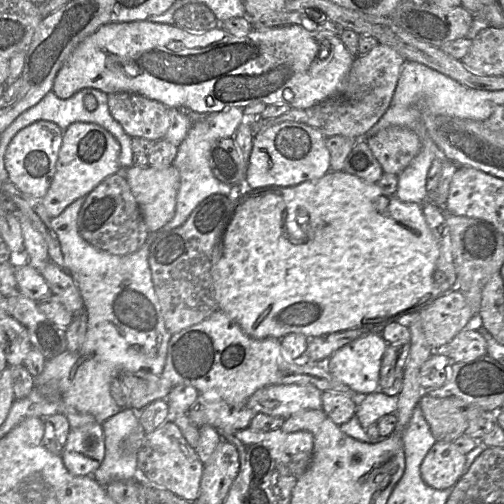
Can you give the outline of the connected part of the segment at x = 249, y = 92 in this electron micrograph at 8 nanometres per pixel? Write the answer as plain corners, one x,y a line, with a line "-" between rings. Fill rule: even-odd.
147,20
111,23
101,26
75,48
57,73
53,82
52,91
60,99
68,99
84,88
94,88
106,94
118,92
137,93
149,99
161,102
169,109
183,109
188,113
199,114
216,113
231,107
245,108
256,103
264,103
266,105
285,104
295,109
307,109
338,94
341,89
341,84
345,80
355,58
356,57
348,51
337,34
325,30
309,31
301,25
285,25
271,29
253,29
244,35
233,35
221,26
207,32
188,32
176,27
174,24
152,23

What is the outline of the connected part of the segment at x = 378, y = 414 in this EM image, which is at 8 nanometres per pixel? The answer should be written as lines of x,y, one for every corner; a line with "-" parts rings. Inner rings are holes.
382,391
367,394
357,405
355,416
358,417
362,427
366,429
372,423
389,413
396,413
398,407
398,395
389,396

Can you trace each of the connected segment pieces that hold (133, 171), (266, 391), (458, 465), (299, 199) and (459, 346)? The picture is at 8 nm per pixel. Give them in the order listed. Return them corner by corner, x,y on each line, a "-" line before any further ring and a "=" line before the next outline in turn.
132,165
123,169
131,192
140,208
148,232
155,232
175,214
180,174
176,167
158,169
=
278,384
258,389
246,406
255,413
288,418
304,410
322,409
322,391
311,384
=
436,441
421,463
421,477
428,486
434,489
453,488
463,475
465,463
466,454
459,452
453,442
=
343,170
329,171
318,180
306,181
295,186
249,189
245,194
235,194
232,200
233,214
211,256
211,276
218,307
239,324
248,336
255,339
281,339
289,333
301,333
313,338
353,328
381,332
388,324
397,322
404,315
420,311
442,295
433,282
439,248
427,225
421,204
402,202
396,194
386,193
377,183
368,183
=
473,328
461,330
446,346
445,354
454,362
473,360
487,354
487,341

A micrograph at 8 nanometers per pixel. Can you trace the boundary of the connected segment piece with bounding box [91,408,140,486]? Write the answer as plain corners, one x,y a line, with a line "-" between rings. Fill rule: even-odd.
125,408
102,424
105,456
101,465
91,475
101,486
118,480
134,480
138,469
138,451
125,451
124,441
140,426
138,412

